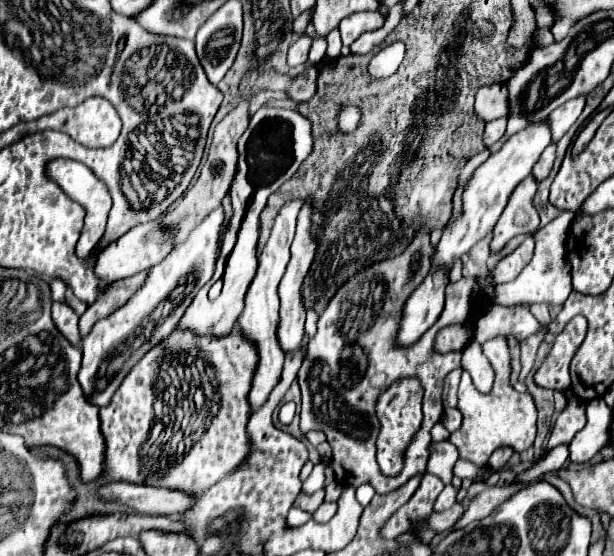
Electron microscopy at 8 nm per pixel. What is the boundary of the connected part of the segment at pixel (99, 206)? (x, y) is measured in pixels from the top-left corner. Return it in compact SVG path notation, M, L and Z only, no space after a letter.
M51 159L45 167L45 173L51 181L55 181L73 201L77 201L79 205L85 207L87 215L85 215L85 225L83 225L83 231L81 231L81 237L79 237L79 243L77 243L77 255L81 259L85 259L87 255L93 253L97 241L103 237L105 233L105 223L107 223L107 213L111 209L111 197L109 197L109 191L105 187L103 181L99 181L93 171L89 167L85 167L83 163L77 163L77 161L69 161L69 159Z

